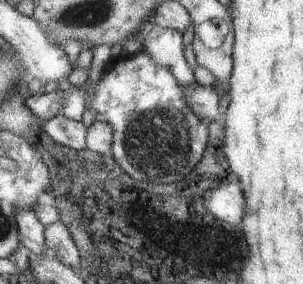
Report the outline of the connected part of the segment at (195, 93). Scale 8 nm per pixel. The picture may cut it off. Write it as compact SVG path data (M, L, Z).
M182 85L186 101L193 106L193 110L204 122L218 121L220 119L220 95L217 87L201 85Z

